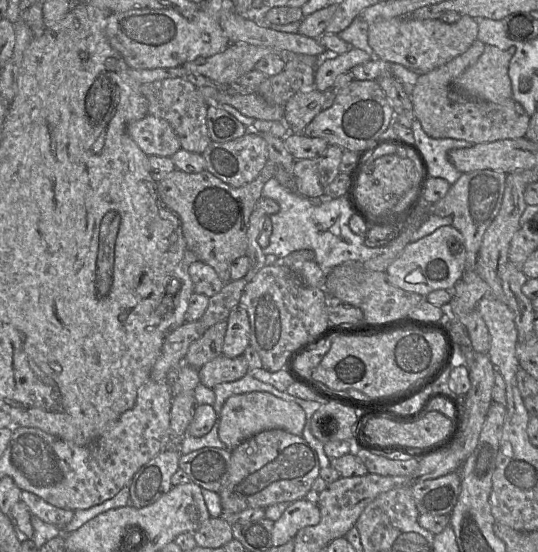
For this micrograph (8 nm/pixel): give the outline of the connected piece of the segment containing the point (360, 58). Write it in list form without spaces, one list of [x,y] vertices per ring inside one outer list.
[[[355,47],[344,54],[327,54],[315,67],[315,88],[323,93],[340,75],[350,72],[353,67],[364,64],[370,59],[365,51]]]

